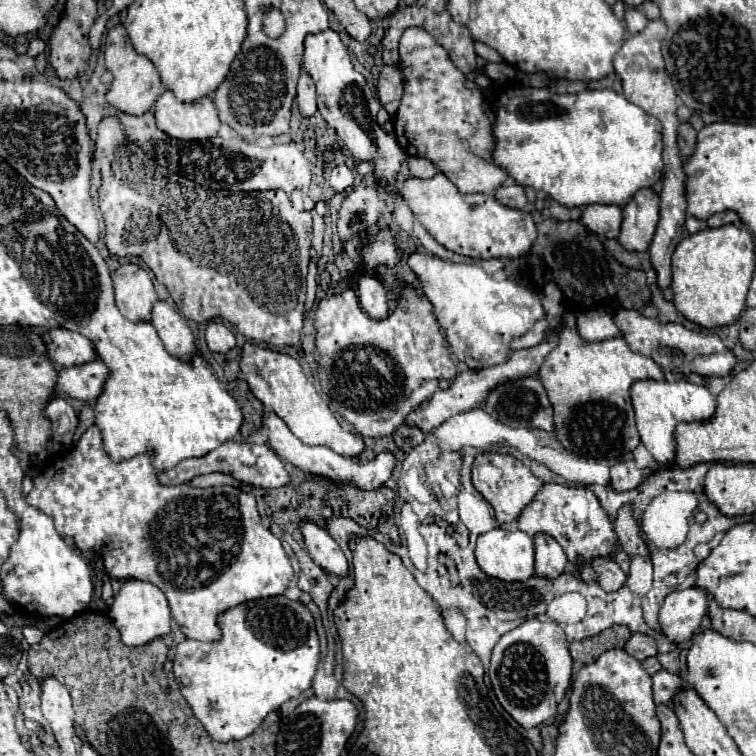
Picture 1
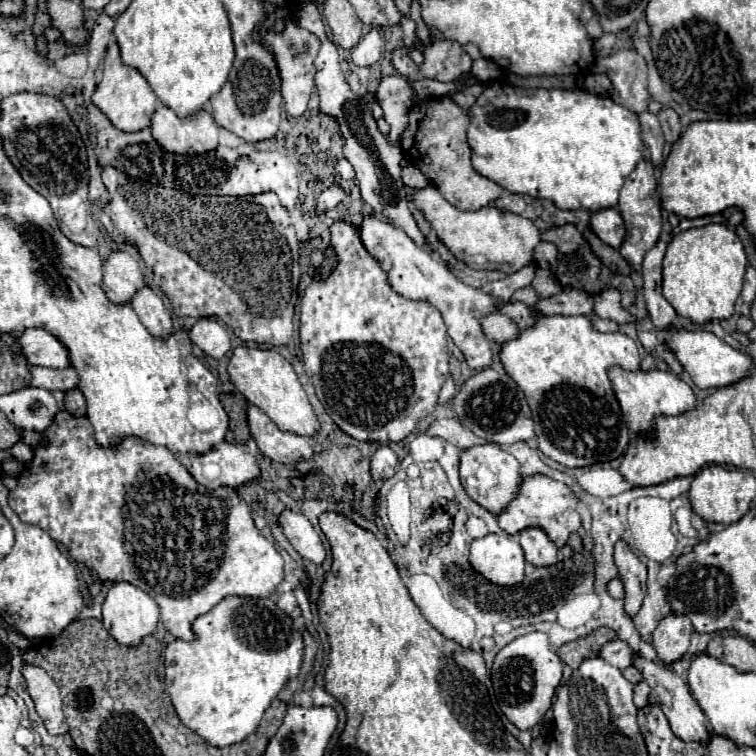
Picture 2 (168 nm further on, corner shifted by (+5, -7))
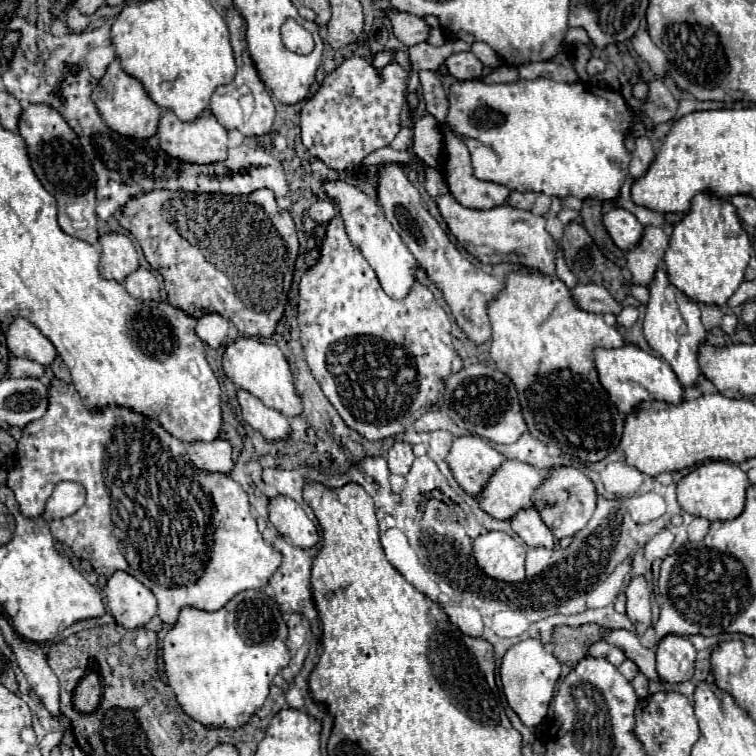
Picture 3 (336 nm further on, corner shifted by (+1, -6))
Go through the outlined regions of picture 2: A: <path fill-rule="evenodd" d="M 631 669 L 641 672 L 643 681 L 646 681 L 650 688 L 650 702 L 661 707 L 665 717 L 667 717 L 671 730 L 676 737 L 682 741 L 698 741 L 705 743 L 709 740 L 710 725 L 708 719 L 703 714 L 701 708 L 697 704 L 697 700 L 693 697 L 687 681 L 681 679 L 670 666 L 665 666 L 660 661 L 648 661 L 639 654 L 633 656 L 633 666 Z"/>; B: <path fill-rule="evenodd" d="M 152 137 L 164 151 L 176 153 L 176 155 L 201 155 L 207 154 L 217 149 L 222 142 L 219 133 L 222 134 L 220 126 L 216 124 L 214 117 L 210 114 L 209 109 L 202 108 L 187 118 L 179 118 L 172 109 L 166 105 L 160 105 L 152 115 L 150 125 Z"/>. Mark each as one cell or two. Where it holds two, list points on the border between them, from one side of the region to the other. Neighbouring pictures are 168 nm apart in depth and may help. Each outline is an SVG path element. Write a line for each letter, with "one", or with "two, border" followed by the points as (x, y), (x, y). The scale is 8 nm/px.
A: one
B: one

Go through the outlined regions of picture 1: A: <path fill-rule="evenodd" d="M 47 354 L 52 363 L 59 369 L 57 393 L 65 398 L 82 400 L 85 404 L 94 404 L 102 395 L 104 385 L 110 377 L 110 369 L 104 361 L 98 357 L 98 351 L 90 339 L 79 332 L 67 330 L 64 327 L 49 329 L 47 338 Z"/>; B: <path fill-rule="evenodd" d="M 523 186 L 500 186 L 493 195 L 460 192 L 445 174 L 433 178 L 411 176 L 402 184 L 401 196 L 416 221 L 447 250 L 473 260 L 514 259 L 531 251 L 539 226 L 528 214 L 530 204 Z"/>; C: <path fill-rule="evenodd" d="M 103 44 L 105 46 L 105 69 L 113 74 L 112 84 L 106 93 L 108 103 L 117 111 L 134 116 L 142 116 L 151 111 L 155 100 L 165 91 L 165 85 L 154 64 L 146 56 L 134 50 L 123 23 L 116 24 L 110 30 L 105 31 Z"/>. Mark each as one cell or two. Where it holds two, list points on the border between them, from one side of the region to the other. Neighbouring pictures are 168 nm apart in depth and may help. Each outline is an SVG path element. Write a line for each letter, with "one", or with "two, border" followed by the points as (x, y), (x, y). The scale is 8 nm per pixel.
A: two, border (98, 359), (78, 365), (59, 369)
B: two, border (492, 196), (508, 207), (527, 210)
C: one

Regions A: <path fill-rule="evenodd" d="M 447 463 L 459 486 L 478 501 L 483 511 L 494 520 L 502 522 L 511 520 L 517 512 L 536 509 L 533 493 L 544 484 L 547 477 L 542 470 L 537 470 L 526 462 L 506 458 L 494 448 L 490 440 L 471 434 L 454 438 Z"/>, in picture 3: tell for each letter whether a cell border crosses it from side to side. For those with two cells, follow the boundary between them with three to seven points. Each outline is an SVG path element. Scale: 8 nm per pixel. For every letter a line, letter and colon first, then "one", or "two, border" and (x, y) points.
A: two, border (508, 459), (494, 472), (484, 486), (484, 490), (476, 498)

